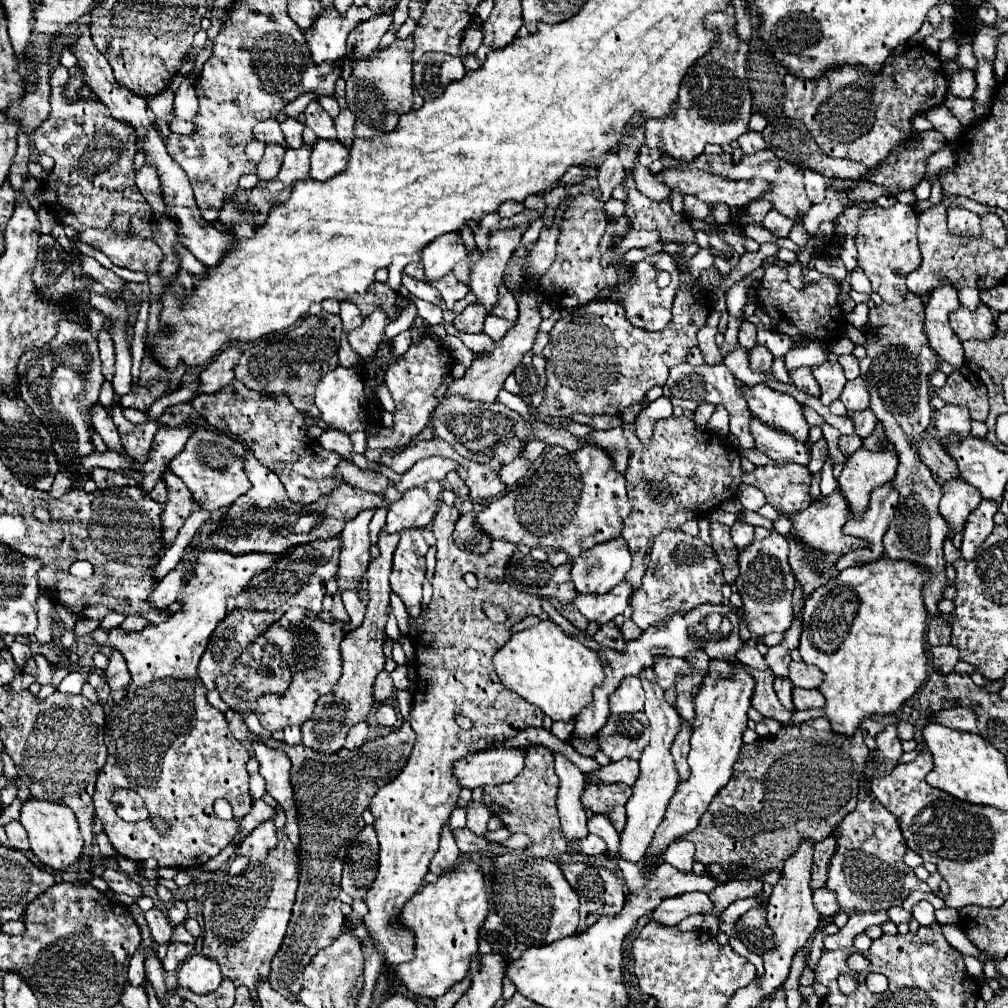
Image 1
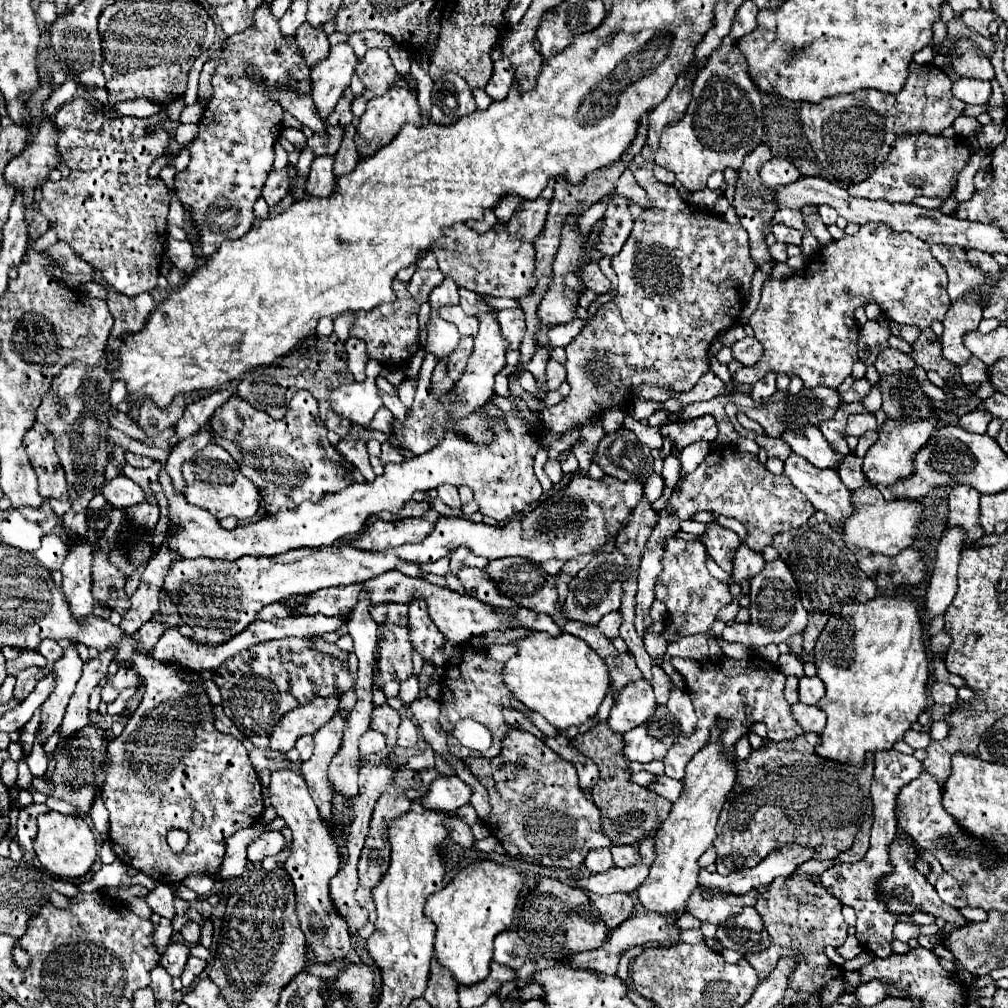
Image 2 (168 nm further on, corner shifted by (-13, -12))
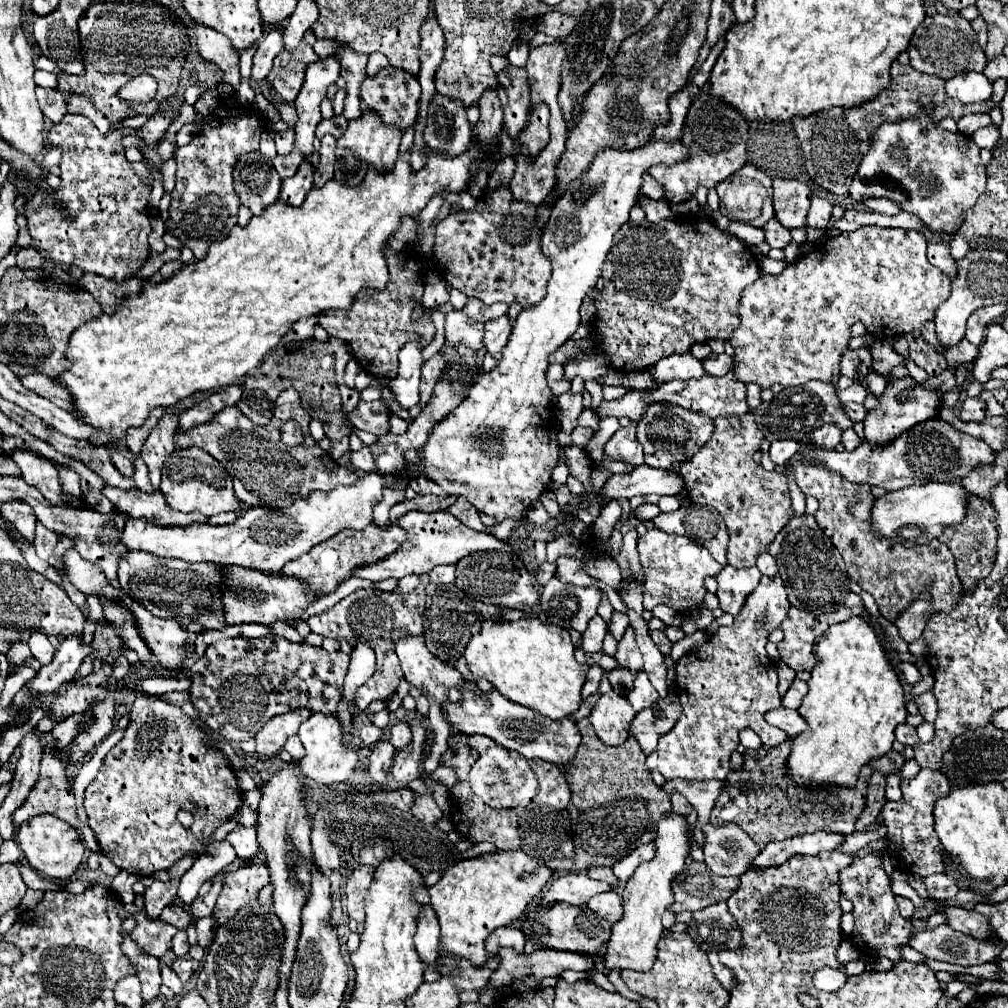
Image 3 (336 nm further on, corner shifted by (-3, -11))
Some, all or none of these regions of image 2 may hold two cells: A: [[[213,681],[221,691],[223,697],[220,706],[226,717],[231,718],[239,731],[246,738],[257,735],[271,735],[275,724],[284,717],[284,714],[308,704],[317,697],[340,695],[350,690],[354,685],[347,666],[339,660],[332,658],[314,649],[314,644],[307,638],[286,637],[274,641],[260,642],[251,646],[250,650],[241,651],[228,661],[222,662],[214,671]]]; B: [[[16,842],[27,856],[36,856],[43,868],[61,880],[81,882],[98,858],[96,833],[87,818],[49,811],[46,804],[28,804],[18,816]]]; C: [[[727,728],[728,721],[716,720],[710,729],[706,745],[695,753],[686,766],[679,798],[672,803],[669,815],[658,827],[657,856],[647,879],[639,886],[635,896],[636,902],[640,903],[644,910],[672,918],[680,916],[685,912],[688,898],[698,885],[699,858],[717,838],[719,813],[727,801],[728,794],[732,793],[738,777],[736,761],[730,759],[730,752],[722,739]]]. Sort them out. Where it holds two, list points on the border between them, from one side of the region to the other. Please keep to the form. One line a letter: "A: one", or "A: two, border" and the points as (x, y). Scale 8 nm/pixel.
A: one
B: two, border (50, 811), (41, 813), (36, 818), (37, 831), (32, 843), (36, 855)
C: one

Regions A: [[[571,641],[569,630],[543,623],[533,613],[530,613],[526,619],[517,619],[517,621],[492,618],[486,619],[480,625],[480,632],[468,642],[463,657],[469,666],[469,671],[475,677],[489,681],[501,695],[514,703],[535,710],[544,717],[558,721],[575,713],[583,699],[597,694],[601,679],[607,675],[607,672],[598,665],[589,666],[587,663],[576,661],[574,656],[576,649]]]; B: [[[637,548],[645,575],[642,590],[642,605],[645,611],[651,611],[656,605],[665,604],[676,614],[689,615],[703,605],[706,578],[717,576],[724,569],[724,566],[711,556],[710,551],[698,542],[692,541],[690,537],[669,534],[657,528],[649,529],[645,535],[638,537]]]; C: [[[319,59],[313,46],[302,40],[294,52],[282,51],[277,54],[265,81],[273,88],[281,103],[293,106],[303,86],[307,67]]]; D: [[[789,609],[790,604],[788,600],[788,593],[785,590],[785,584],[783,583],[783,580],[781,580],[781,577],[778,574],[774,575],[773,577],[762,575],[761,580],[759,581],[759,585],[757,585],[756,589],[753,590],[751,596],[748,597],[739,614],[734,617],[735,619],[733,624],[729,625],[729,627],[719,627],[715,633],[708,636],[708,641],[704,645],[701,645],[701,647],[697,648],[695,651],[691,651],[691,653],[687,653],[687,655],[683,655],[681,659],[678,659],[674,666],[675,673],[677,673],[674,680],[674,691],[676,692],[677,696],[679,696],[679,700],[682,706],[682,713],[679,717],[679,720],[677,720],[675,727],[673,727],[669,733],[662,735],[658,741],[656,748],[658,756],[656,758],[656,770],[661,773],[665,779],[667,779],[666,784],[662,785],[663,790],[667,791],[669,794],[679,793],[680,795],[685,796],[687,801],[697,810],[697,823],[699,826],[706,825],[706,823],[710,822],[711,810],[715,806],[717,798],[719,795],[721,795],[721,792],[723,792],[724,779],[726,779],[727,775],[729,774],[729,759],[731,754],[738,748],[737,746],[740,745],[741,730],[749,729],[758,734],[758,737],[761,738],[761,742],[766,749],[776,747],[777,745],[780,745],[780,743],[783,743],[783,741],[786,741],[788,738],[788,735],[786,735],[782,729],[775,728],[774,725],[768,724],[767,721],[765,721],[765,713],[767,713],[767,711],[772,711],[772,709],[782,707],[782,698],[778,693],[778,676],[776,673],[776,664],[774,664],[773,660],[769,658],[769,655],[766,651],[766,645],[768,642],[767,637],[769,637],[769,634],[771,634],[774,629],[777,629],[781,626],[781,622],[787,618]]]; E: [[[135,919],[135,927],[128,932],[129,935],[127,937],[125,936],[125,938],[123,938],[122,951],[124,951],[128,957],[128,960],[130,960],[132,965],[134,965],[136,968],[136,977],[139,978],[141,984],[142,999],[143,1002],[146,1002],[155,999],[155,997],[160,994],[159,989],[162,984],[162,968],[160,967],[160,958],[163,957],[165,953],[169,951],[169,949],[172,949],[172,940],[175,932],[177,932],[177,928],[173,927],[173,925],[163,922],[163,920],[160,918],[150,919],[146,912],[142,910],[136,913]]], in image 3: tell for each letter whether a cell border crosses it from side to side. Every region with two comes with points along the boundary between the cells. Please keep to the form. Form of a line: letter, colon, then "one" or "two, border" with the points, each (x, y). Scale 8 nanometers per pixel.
A: two, border (590, 666), (586, 671), (580, 691), (582, 699)
B: one
C: one
D: two, border (667, 780), (695, 780), (723, 780)
E: two, border (128, 936), (147, 952), (159, 958)

